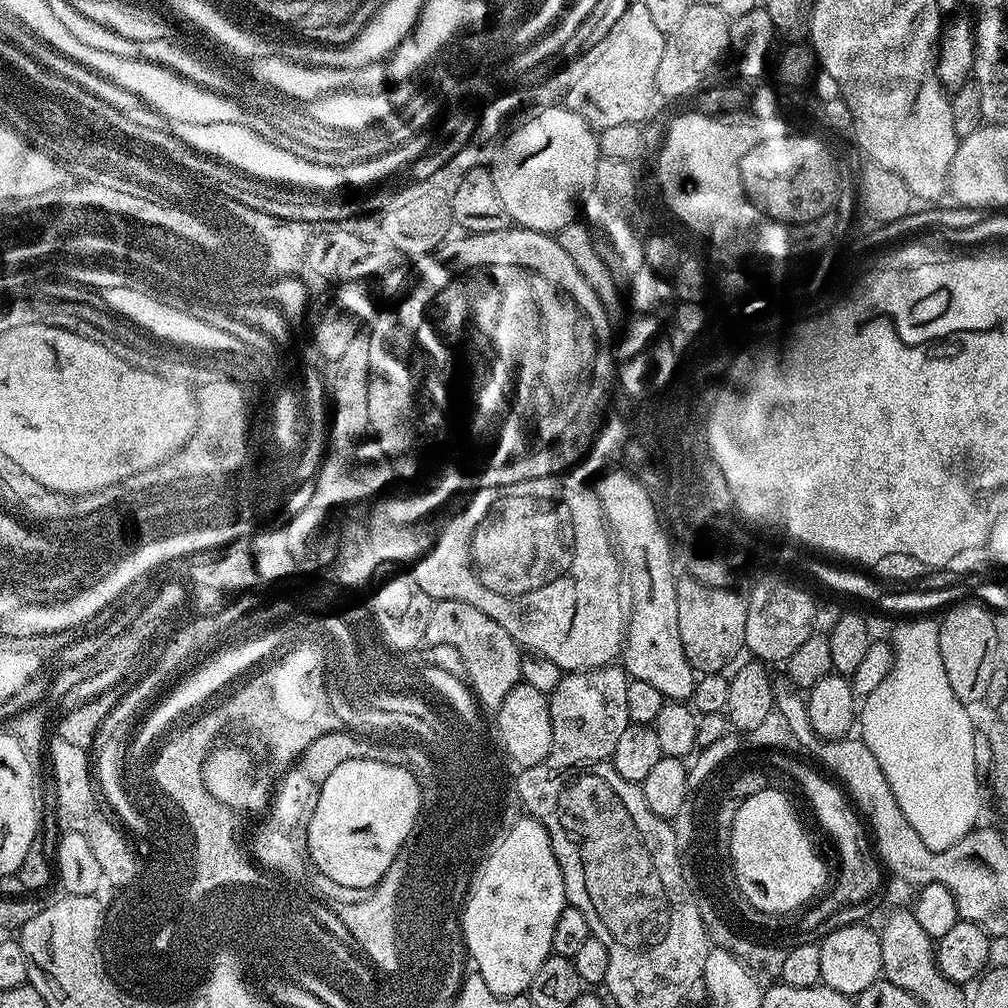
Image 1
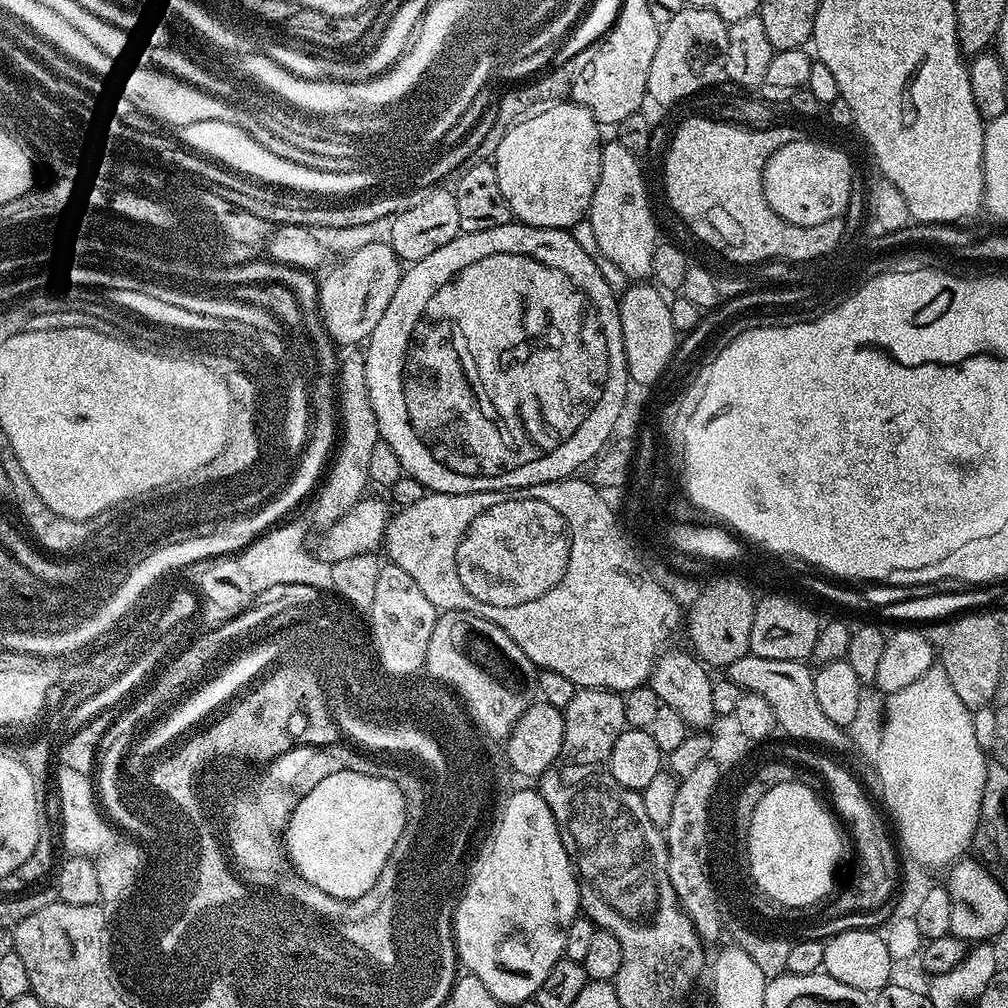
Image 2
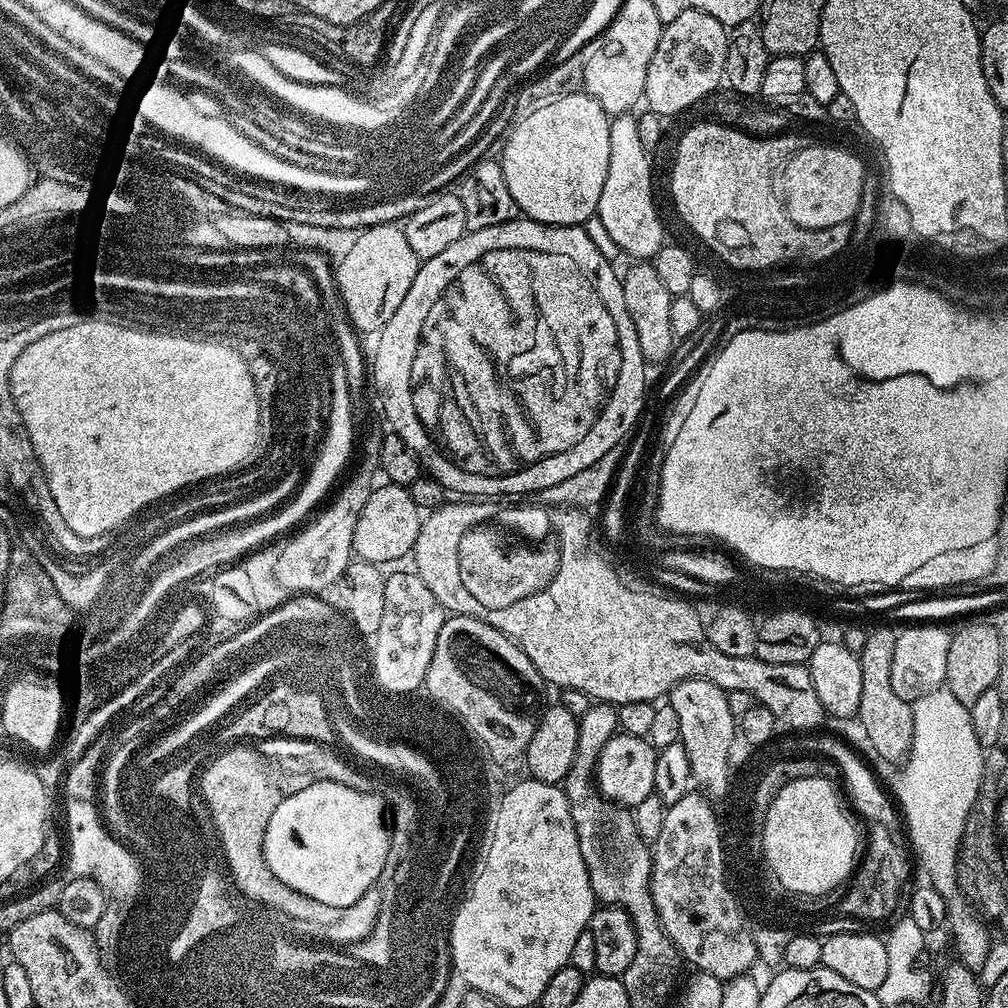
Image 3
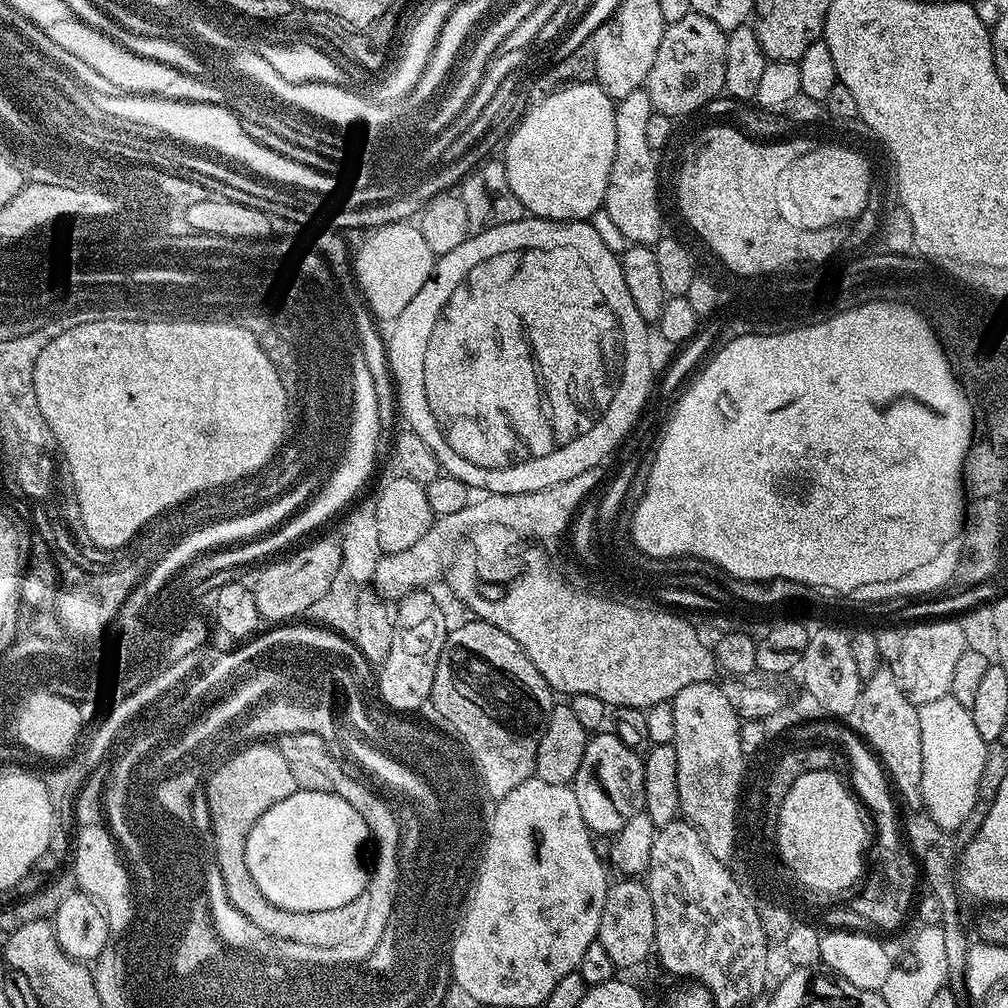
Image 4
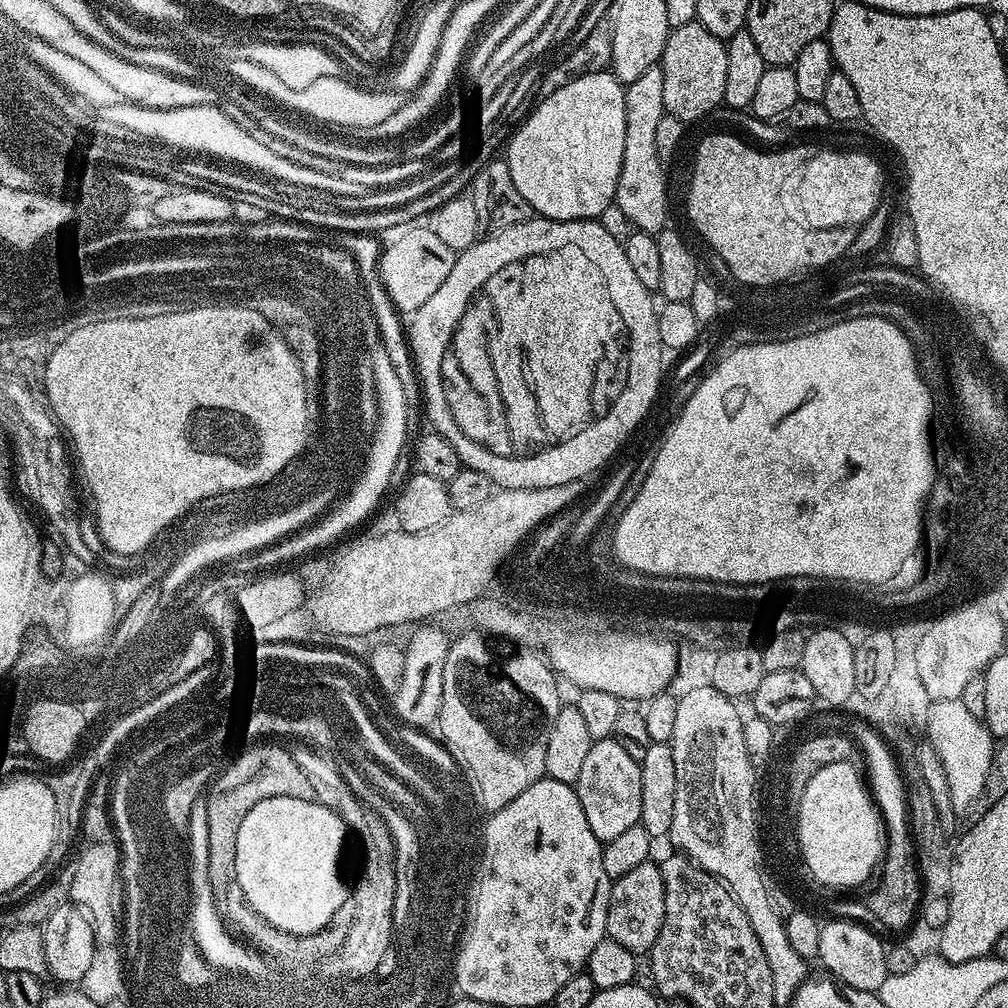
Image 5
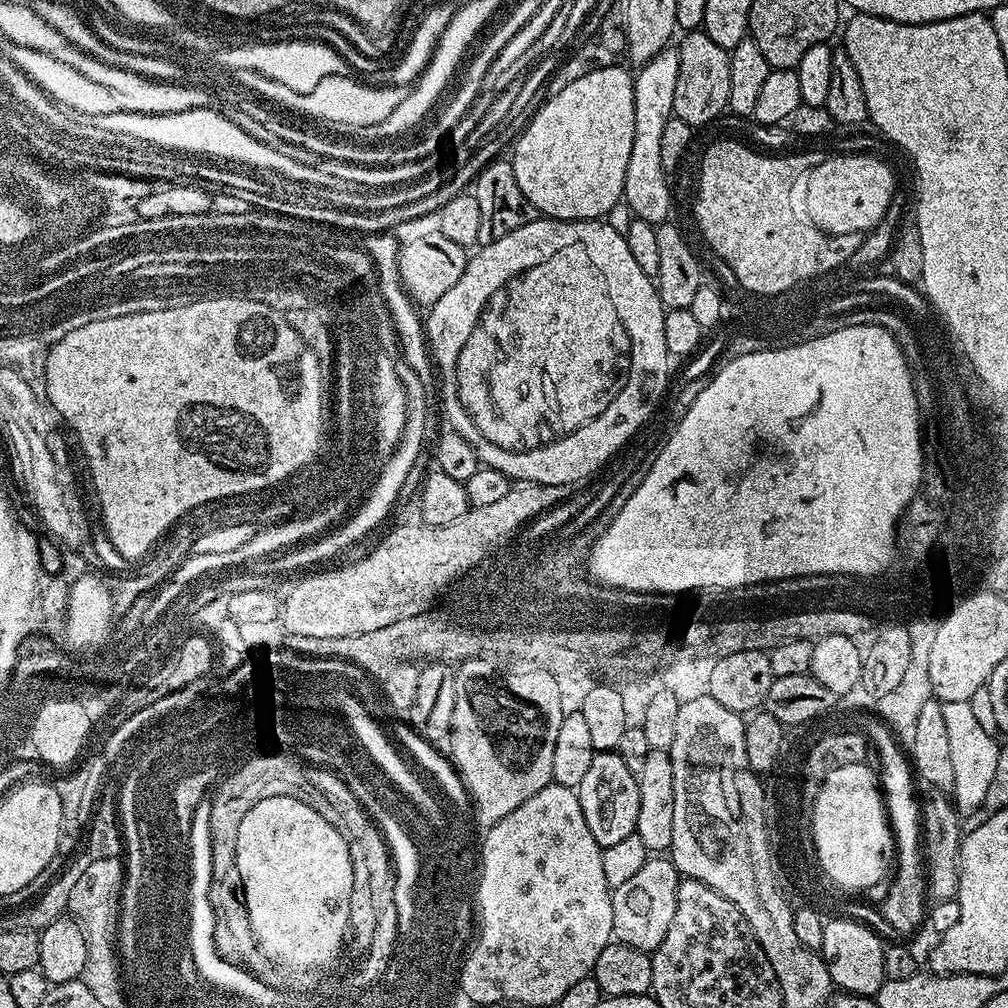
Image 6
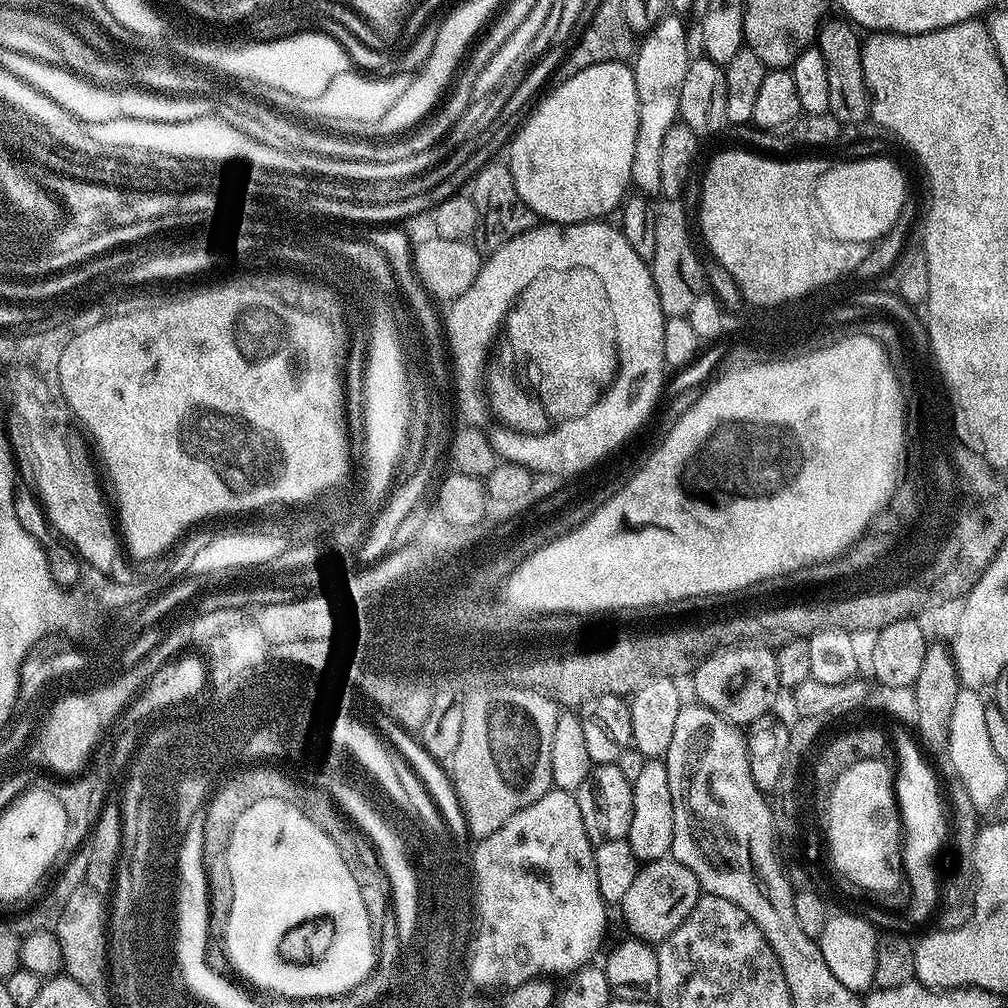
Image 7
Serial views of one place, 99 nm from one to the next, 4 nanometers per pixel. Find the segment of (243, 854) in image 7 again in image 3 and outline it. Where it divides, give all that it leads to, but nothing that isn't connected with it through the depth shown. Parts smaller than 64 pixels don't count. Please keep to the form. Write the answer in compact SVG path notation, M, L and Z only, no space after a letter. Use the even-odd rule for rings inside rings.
M313 779L297 792L289 791L264 826L264 861L277 885L285 884L308 902L346 908L374 888L386 864L389 825L384 822L385 801L371 796L368 790L351 788L339 779Z

